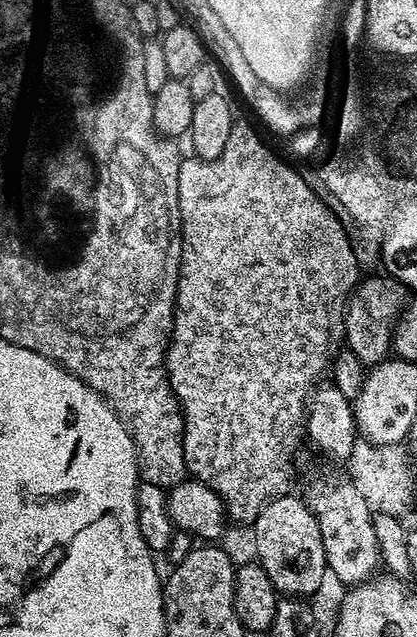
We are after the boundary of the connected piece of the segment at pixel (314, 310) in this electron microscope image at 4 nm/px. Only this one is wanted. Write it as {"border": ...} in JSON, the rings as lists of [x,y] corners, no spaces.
{"border":[[[234,118],[230,125],[230,136],[227,137],[223,151],[214,160],[207,160],[198,157],[182,158],[179,165],[179,209],[181,210],[181,280],[177,286],[177,309],[173,312],[173,338],[169,341],[169,350],[165,353],[165,372],[169,375],[169,384],[177,398],[181,401],[181,412],[185,418],[185,428],[183,429],[183,457],[185,458],[186,472],[200,483],[205,483],[215,493],[221,495],[221,500],[225,502],[225,514],[230,520],[237,523],[252,525],[263,513],[263,509],[281,495],[288,495],[293,488],[293,454],[297,451],[297,438],[302,438],[303,432],[307,427],[307,400],[311,392],[326,378],[327,372],[332,368],[333,361],[337,357],[338,351],[342,350],[345,338],[345,311],[348,307],[351,296],[359,286],[359,264],[353,246],[349,240],[349,234],[345,232],[345,225],[341,222],[338,212],[334,210],[328,202],[325,203],[313,192],[313,187],[292,167],[289,163],[284,163],[263,140],[257,136],[257,131],[245,119]]]}

